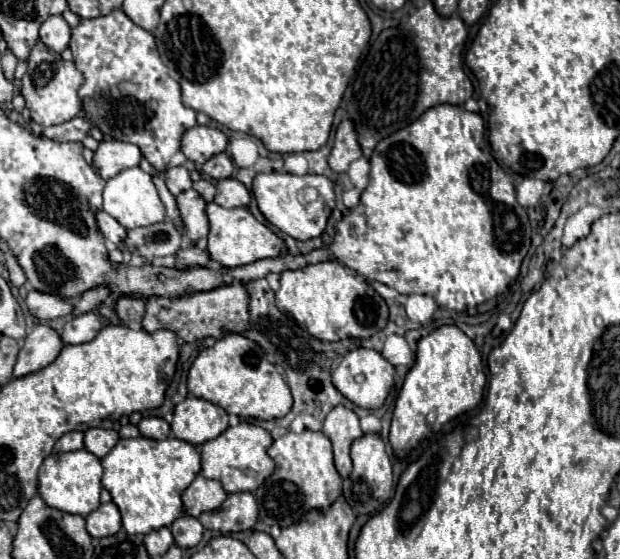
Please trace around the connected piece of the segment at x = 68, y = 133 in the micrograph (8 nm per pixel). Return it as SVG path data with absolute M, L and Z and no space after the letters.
M74 117L62 125L54 125L54 127L40 127L36 123L30 123L30 129L38 135L44 135L52 141L82 141L88 131L90 131L90 123L84 117Z

